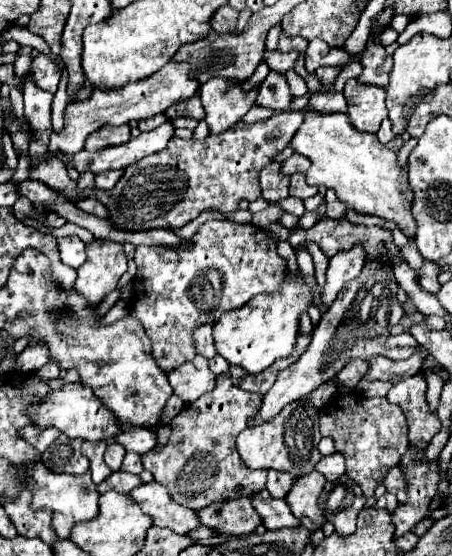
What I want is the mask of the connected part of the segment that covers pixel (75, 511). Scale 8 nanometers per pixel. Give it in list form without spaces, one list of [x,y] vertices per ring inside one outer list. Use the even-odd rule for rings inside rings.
[[[37,465],[35,469],[27,471],[27,475],[31,475],[35,481],[33,509],[51,511],[51,515],[53,515],[51,525],[53,525],[59,539],[69,539],[75,523],[89,521],[89,519],[95,519],[99,515],[99,509],[97,509],[99,491],[97,491],[97,485],[91,481],[89,471],[83,475],[67,475],[67,473],[61,475],[61,473],[51,473],[45,465]]]

